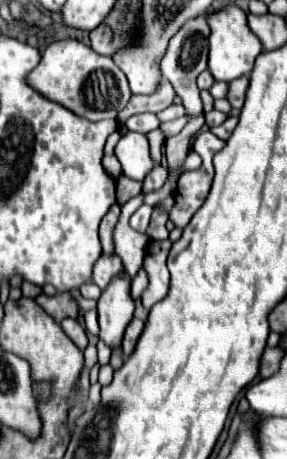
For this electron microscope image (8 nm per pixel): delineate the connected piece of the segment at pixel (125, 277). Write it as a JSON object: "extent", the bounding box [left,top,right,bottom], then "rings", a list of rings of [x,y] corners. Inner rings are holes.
{"extent":[98,271,134,347],"rings":[[[122,271],[122,275],[114,277],[98,299],[100,339],[110,347],[118,347],[132,315],[134,299],[130,295],[130,275]]]}

